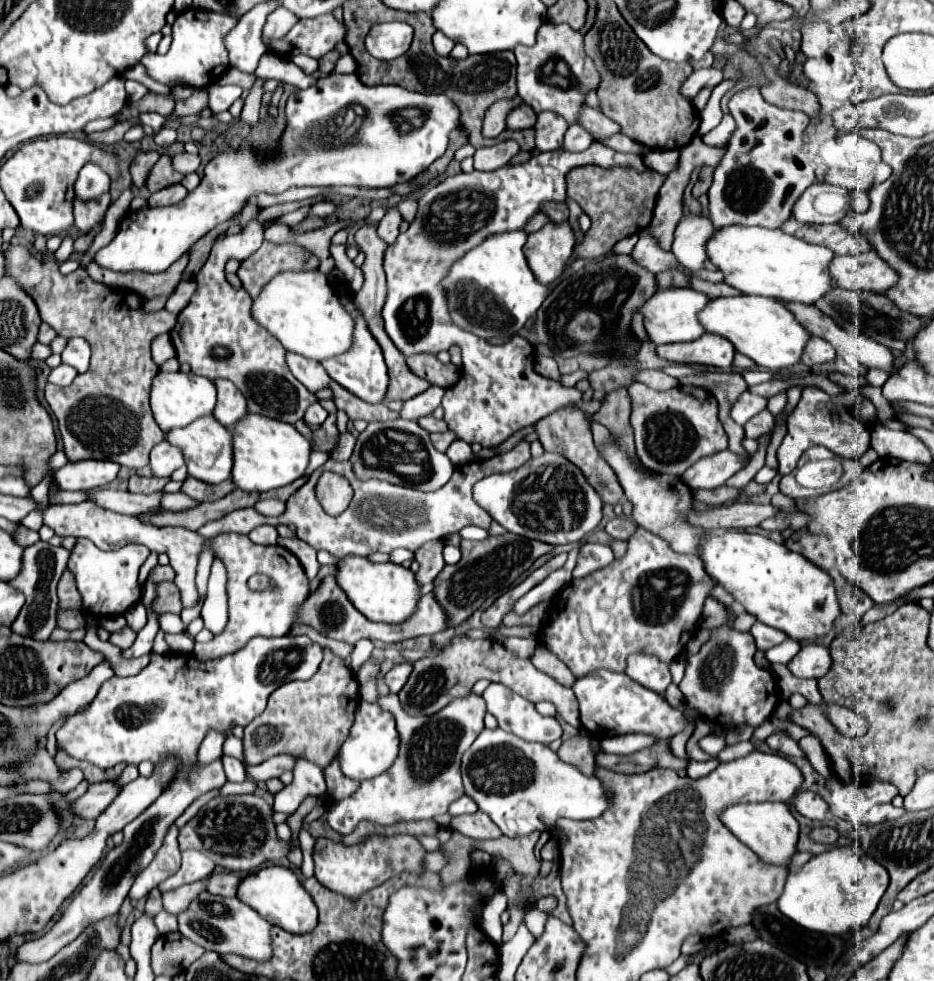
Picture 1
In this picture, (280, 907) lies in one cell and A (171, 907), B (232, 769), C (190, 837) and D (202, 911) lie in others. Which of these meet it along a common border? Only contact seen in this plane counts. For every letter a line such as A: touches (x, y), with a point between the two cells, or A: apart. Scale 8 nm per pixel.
A: apart
B: apart
C: touches (258, 867)
D: touches (255, 910)

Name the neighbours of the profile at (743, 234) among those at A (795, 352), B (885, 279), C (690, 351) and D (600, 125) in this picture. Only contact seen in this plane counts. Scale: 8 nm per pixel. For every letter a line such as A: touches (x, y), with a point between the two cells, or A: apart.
A: touches (762, 295)
B: touches (831, 274)
C: apart
D: apart

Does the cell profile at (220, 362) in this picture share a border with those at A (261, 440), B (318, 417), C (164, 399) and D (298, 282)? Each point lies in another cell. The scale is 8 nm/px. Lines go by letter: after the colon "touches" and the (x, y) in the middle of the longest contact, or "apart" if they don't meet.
A: touches (270, 418)
B: touches (307, 408)
C: touches (202, 376)
D: touches (266, 328)

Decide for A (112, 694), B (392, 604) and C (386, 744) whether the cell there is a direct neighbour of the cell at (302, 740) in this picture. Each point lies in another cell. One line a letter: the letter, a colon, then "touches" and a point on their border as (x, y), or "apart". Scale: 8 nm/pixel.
A: touches (284, 684)
B: apart
C: touches (349, 730)

